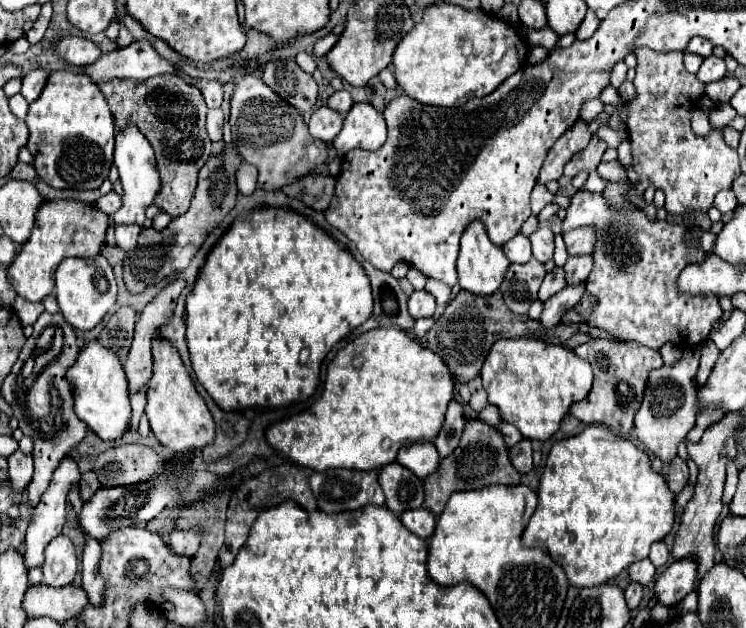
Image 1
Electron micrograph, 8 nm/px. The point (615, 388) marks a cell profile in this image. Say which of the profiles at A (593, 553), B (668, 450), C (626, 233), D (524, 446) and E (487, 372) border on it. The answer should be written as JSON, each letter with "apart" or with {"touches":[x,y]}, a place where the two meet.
{"A":{"touches":[607,427]},"B":{"touches":[643,396]},"C":{"touches":[638,343]},"D":"apart","E":{"touches":[591,382]}}

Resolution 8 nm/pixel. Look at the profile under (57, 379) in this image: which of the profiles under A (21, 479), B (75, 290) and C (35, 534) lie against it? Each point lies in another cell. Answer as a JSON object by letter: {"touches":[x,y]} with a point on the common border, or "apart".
{"A":{"touches":[33,468]},"B":{"touches":[66,320]},"C":{"touches":[50,480]}}

